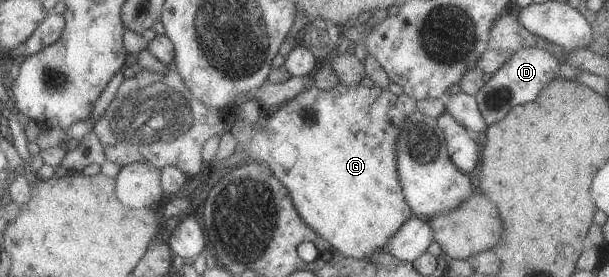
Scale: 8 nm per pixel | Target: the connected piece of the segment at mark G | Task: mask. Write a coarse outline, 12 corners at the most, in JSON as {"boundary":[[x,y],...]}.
{"boundary":[[315,86],[229,133],[364,259],[413,217],[408,95]]}

